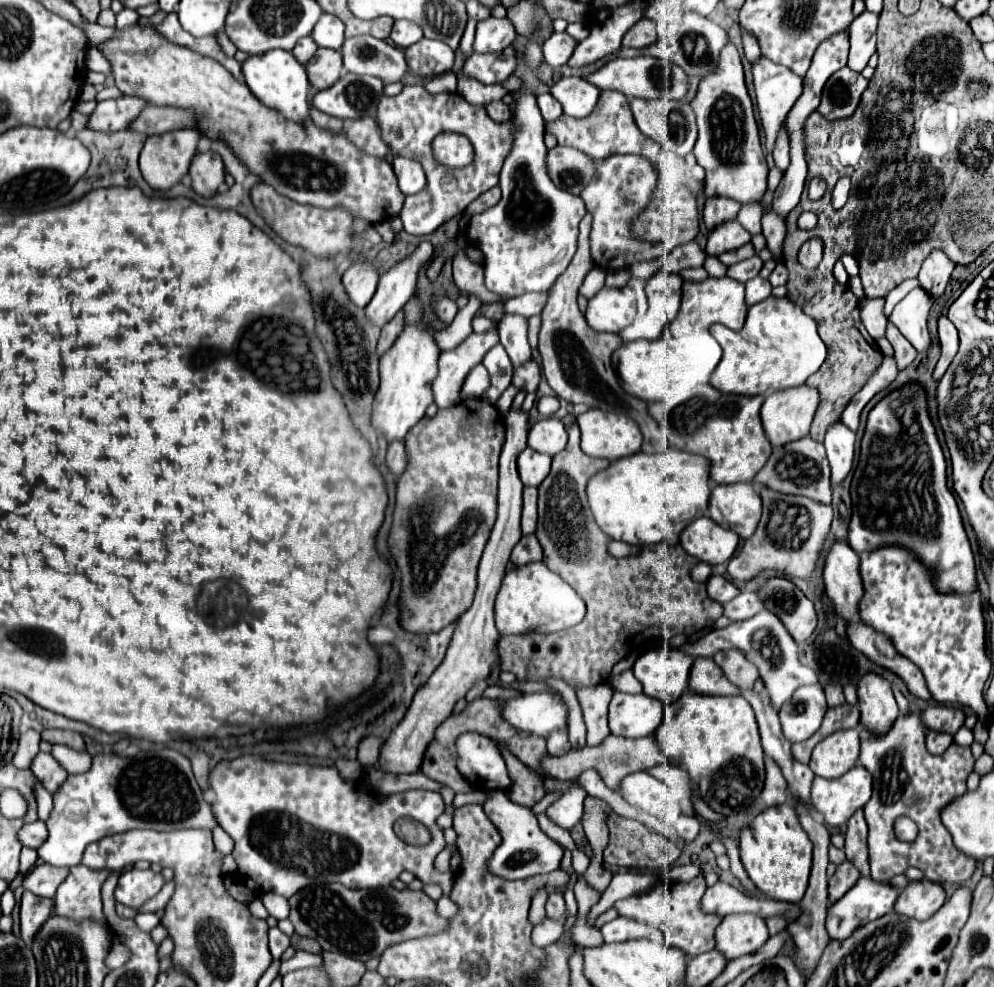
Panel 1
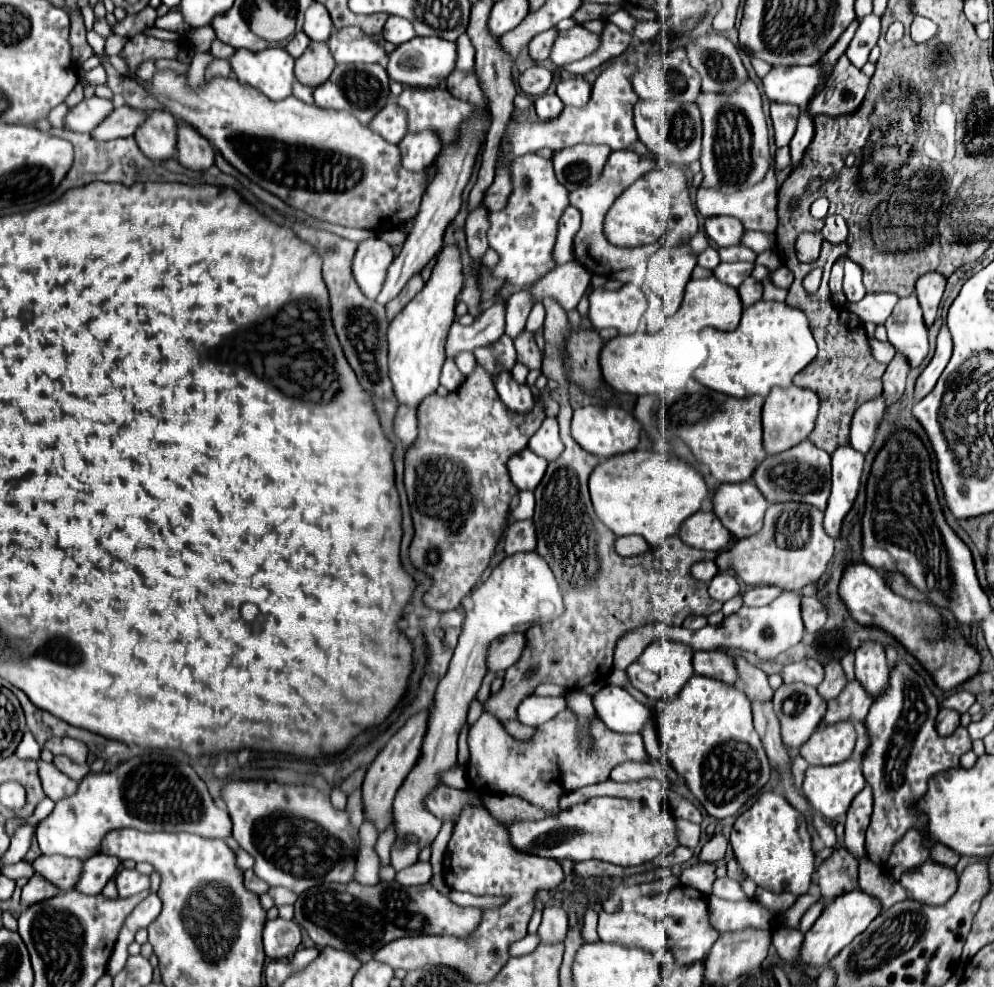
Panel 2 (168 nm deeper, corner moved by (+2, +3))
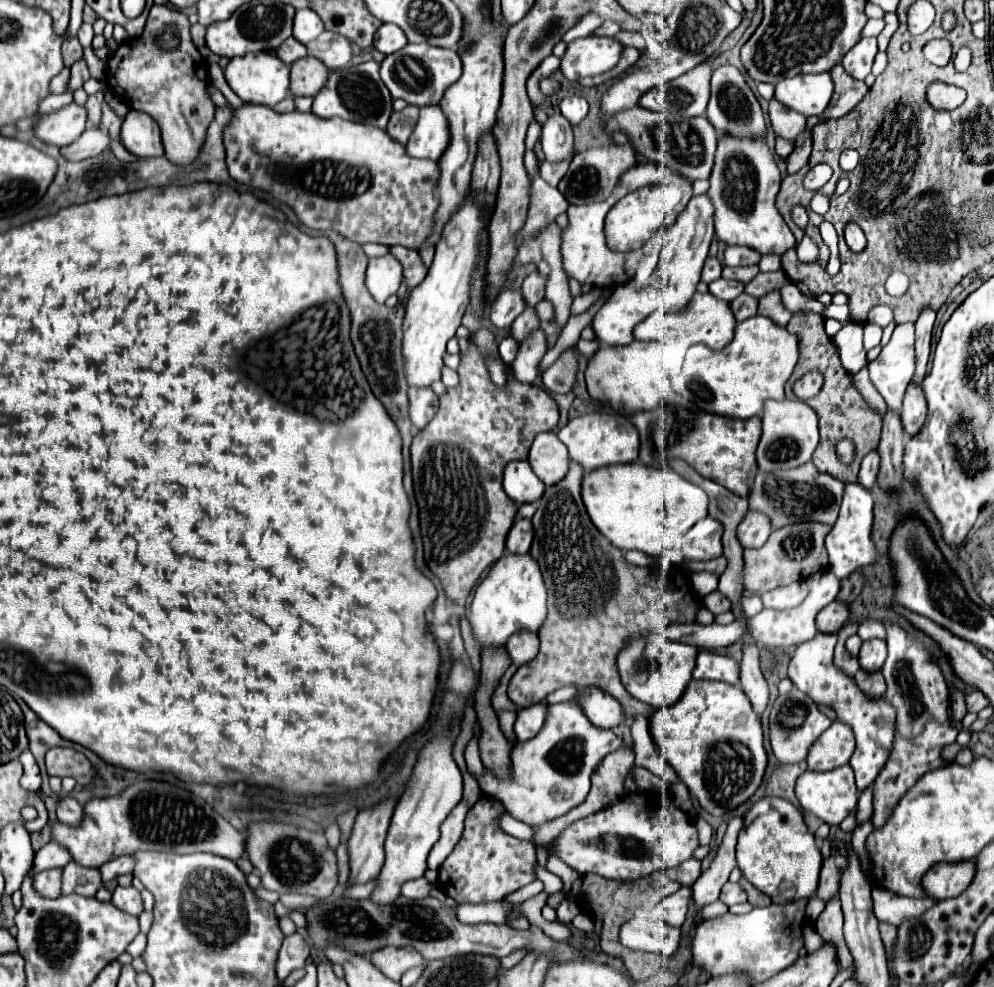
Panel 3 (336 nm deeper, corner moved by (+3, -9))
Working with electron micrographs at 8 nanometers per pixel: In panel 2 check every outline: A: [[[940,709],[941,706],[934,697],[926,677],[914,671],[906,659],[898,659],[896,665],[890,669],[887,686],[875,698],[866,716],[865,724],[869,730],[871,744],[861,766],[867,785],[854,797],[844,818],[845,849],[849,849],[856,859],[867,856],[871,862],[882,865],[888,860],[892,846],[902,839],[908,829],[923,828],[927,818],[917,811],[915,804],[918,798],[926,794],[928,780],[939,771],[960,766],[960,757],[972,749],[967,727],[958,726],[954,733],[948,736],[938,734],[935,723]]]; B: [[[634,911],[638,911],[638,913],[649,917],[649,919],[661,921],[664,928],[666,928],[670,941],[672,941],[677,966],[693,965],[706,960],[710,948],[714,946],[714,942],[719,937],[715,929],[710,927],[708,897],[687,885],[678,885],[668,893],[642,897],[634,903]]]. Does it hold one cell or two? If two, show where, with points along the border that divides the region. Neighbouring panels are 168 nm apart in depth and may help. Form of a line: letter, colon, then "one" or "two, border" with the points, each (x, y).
A: two, border (867, 784), (872, 791), (872, 811), (864, 834), (864, 850), (866, 855)
B: one

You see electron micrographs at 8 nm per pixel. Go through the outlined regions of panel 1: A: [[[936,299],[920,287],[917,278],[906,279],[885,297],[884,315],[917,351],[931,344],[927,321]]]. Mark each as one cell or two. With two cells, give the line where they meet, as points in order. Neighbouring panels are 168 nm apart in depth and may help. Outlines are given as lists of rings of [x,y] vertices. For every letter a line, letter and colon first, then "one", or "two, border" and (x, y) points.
A: two, border (919, 285), (914, 287), (891, 310), (888, 317)

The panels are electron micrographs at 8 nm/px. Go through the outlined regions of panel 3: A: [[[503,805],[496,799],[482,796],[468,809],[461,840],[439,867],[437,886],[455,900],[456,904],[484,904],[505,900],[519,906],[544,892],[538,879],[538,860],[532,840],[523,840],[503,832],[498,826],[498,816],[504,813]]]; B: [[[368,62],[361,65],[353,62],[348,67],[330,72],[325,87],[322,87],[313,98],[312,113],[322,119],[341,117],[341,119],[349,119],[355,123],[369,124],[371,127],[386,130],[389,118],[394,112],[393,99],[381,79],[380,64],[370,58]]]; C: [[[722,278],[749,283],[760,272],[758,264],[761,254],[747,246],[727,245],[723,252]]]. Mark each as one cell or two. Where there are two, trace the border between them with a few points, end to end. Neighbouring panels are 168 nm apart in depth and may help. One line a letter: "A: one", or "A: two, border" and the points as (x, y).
A: two, border (537, 877), (533, 882), (509, 893), (503, 899)
B: one
C: two, border (757, 264), (740, 265), (723, 265)

